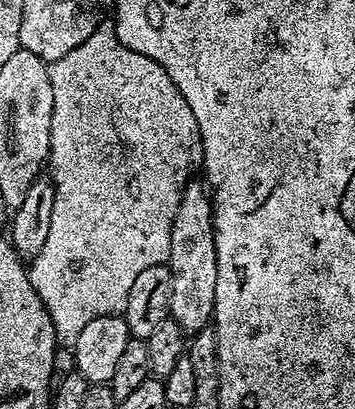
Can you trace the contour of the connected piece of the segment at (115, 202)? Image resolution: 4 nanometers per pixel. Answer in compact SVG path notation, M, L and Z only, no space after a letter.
M104 26L97 27L94 34L90 34L90 38L86 38L86 42L82 42L82 46L74 46L74 50L70 50L70 54L66 54L66 58L58 58L51 61L48 69L50 74L50 86L54 90L54 110L52 111L52 151L50 153L50 168L52 164L52 172L50 171L50 179L56 185L56 193L54 194L54 214L50 218L50 234L46 238L46 243L42 245L42 250L38 250L38 254L27 265L28 277L34 286L34 290L38 294L38 298L42 298L42 302L46 306L48 316L52 320L52 325L56 331L57 341L74 342L78 338L78 334L86 326L86 322L94 322L94 318L99 316L115 316L123 313L126 306L126 298L130 298L130 286L134 286L138 274L142 274L142 270L147 270L149 266L158 266L159 264L167 264L168 255L170 254L170 230L172 229L172 219L178 210L178 202L184 193L184 185L193 179L192 171L197 171L198 165L204 159L204 151L202 150L202 142L200 141L200 131L198 130L198 122L194 118L194 110L190 110L190 106L186 102L186 98L182 98L182 94L178 90L178 86L174 86L174 82L170 78L170 74L166 74L166 70L162 66L158 66L158 62L154 62L150 58L146 58L146 54L138 54L130 51L126 46L122 46L122 42L116 36L115 27Z

